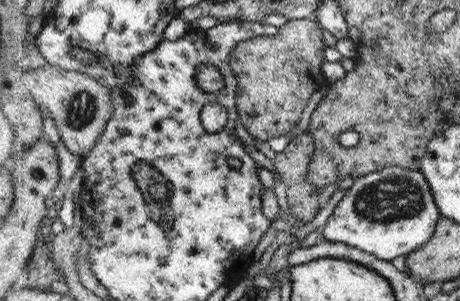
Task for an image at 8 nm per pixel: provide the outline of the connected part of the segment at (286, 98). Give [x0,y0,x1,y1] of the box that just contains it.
[231,18,327,142]

